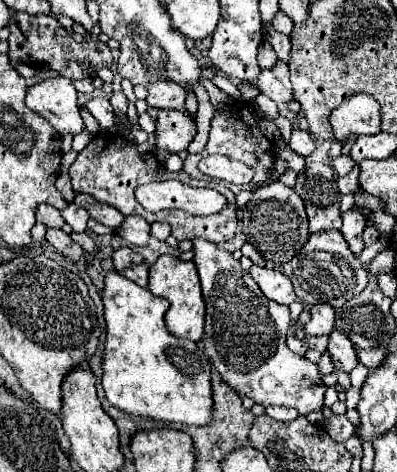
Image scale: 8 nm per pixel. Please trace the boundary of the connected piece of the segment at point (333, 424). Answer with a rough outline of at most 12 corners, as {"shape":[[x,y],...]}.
{"shape":[[346,416],[328,418],[324,428],[338,442],[354,436]]}

